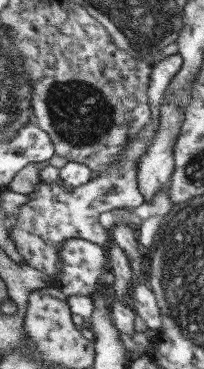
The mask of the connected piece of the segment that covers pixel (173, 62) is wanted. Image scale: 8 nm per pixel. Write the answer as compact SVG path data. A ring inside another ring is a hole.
M179 52L171 54L154 65L153 73L151 73L149 101L154 105L161 105L161 100L168 91L173 77L175 77L181 67L183 67L183 56Z

